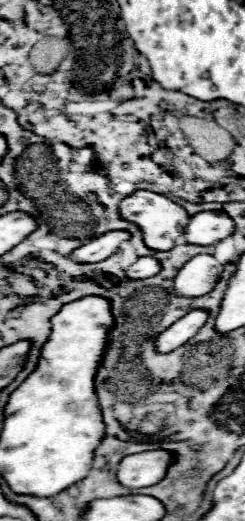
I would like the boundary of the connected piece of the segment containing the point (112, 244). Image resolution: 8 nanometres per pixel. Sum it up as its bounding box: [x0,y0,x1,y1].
[70,230,130,262]

